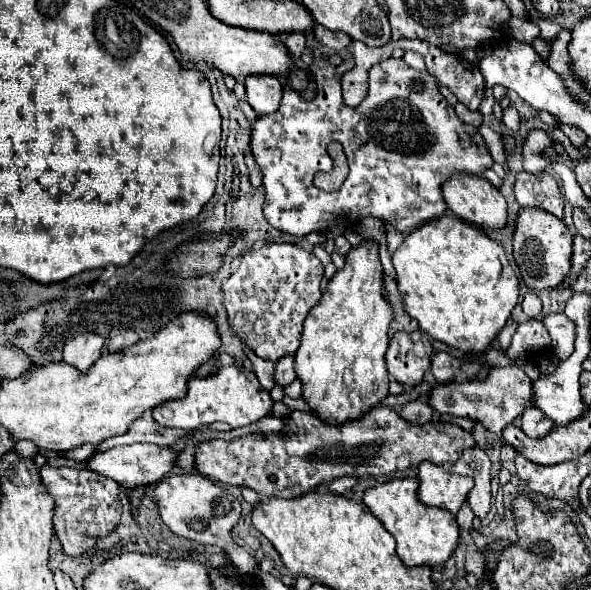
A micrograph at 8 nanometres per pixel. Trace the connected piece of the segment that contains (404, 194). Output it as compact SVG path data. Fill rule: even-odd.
M319 56L311 62L309 70L313 82L317 84L315 96L305 98L301 92L293 90L285 82L283 100L277 112L259 116L251 126L251 152L255 162L263 172L265 188L265 220L293 236L307 236L309 232L323 232L331 226L349 226L365 216L377 216L379 220L389 220L397 230L409 234L411 228L419 228L429 220L441 218L447 212L447 204L441 196L441 184L457 172L469 172L481 176L485 168L491 168L493 158L483 142L483 136L475 126L465 124L457 118L453 106L439 94L439 82L427 74L421 90L413 90L413 80L419 76L403 60L389 58L375 64L369 70L369 94L367 98L351 108L345 106L341 96L341 76L355 66L353 60L345 60L339 66L331 64L327 56ZM329 142L341 142L347 162L349 176L339 188L339 192L323 192L313 184L317 172L331 172L333 160L327 154Z

